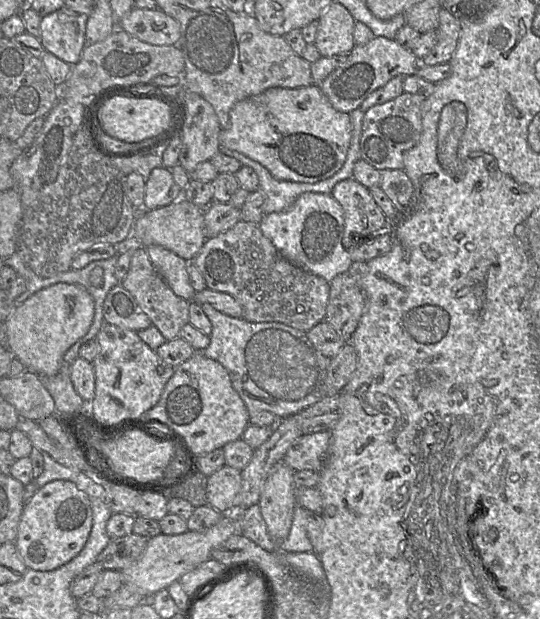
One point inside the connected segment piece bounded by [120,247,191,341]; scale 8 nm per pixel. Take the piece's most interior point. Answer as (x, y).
(167, 311)

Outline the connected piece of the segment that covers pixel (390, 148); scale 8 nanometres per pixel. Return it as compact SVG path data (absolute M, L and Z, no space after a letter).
M403 92L396 98L369 108L363 117L360 139L361 160L378 171L404 168L404 156L419 141L422 131L421 96Z

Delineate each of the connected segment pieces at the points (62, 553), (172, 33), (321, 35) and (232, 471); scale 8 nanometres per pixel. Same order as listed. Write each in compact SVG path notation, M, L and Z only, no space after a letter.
M54 480L40 487L24 505L15 545L28 569L54 570L84 547L92 527L92 509L88 496L67 480Z
M133 8L118 22L118 27L152 45L174 45L180 37L180 24L159 8Z
M332 2L318 19L314 45L323 57L349 54L356 46L353 32L356 20L340 3Z
M225 464L208 476L207 480L207 504L223 514L235 513L241 471Z

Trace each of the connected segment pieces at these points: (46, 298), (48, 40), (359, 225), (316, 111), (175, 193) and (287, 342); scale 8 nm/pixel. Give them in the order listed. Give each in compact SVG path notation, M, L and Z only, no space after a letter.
M69 283L50 285L22 304L16 304L4 322L7 348L27 371L45 376L56 375L63 365L64 354L89 331L93 317L94 299L83 286Z
M64 6L42 17L39 40L44 49L62 61L75 65L86 46L88 16L89 12L76 12Z
M354 178L339 181L331 196L344 211L342 245L348 250L358 247L358 242L366 237L384 232L387 217L378 207L369 189Z
M313 83L298 88L269 88L239 101L230 110L228 127L219 133L219 144L260 163L278 180L316 183L332 177L343 167L351 137L349 113L337 111Z
M156 167L152 169L145 181L144 205L142 208L152 210L171 204L183 195L173 179L170 169Z
M208 303L200 306L212 325L210 343L201 352L225 367L249 416L268 411L284 419L324 398L323 384L331 359L313 346L304 331L279 322L253 323L231 317Z

